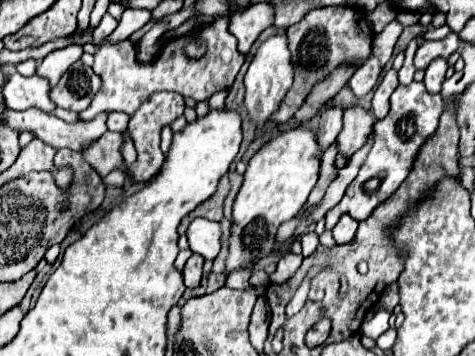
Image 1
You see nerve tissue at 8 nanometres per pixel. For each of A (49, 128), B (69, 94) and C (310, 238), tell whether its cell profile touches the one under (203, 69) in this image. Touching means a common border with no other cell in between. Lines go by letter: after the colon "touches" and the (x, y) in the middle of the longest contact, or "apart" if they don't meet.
A: touches (95, 116)
B: touches (97, 92)
C: apart

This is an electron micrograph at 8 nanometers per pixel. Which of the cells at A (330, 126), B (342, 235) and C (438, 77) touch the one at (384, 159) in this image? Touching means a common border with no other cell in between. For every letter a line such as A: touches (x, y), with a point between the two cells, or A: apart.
A: apart
B: touches (349, 215)
C: touches (427, 90)

